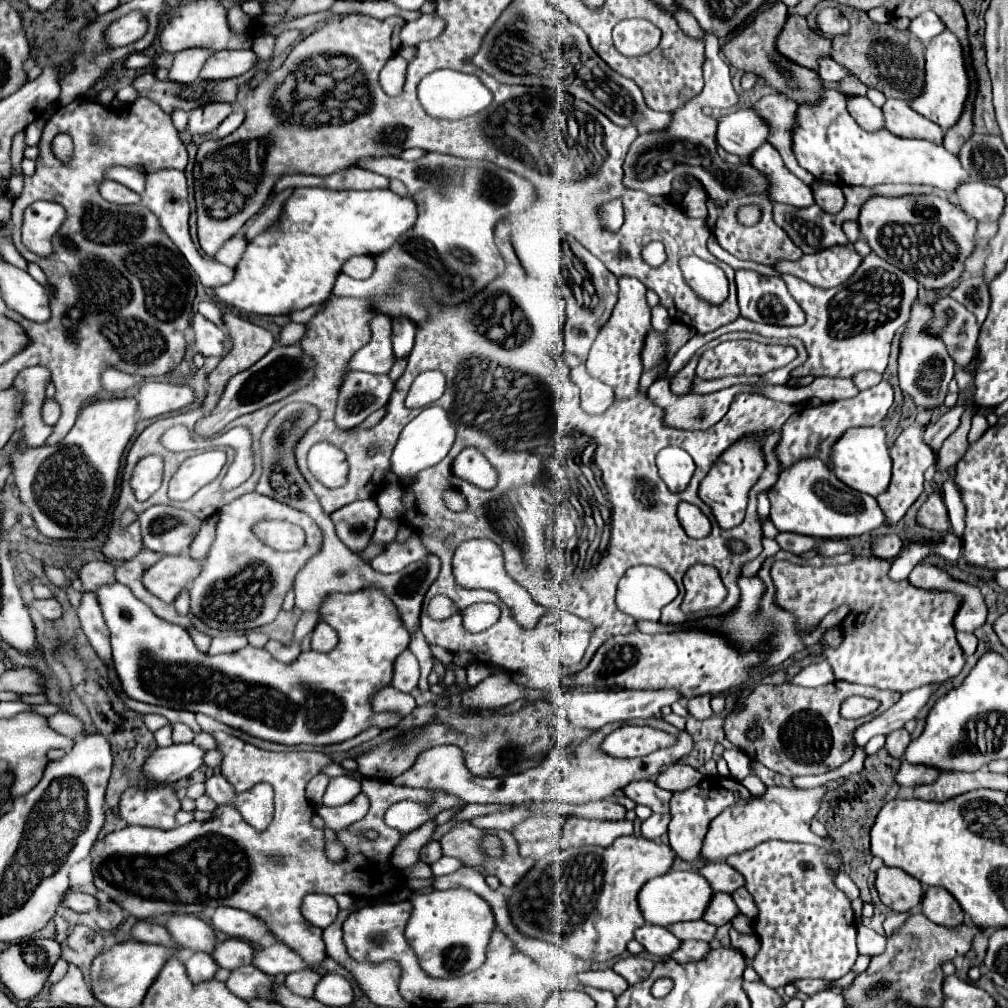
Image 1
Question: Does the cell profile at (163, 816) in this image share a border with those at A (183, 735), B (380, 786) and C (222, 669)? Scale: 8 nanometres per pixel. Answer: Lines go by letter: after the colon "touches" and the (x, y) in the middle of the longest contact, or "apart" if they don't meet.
A: apart
B: touches (150, 827)
C: apart

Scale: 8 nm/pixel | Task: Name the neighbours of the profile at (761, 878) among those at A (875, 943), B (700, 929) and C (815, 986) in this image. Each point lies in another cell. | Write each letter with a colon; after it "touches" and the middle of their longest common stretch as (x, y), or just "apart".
A: touches (856, 941)
B: apart
C: touches (813, 978)

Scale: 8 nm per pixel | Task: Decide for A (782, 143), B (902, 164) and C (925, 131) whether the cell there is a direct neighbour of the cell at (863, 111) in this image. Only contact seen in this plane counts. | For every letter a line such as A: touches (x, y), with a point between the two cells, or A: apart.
A: apart
B: touches (855, 120)
C: touches (882, 117)

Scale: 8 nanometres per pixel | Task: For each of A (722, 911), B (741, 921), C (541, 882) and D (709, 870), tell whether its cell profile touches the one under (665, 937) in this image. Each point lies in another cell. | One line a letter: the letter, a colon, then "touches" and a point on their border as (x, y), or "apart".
A: apart
B: apart
C: touches (635, 929)
D: apart

